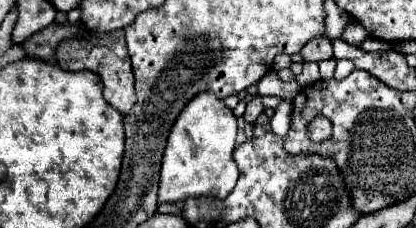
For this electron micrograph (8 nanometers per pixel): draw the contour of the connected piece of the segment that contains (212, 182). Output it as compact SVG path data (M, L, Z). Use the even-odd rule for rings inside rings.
M205 91L187 105L171 127L159 177L159 203L183 203L189 197L225 199L239 177L233 161L237 121L231 109Z

